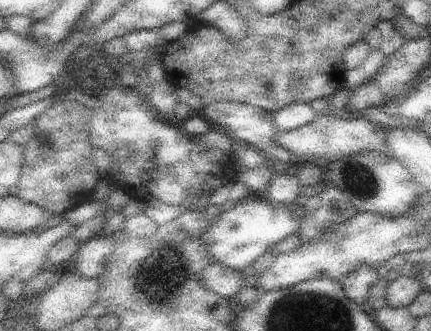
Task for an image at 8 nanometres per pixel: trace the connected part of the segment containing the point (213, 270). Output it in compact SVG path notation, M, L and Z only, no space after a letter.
M212 262L201 271L201 280L207 290L230 298L236 303L236 295L243 287L255 285L254 279L242 279L242 274L235 269Z

